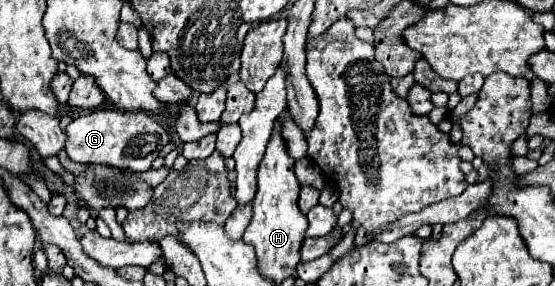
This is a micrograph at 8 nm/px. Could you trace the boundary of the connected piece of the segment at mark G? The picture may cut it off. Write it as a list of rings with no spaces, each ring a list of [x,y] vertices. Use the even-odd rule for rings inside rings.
[[[96,109],[90,115],[74,119],[66,127],[66,153],[72,161],[78,163],[102,163],[102,165],[112,165],[118,169],[128,169],[128,171],[148,171],[152,167],[152,161],[158,157],[160,149],[170,141],[168,133],[164,127],[148,113],[126,113],[126,111],[116,111],[116,109]]]

